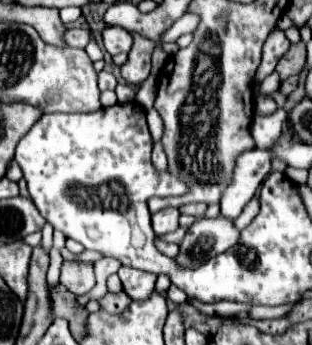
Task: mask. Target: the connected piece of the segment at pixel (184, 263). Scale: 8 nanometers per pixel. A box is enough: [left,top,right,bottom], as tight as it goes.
[174,217,240,269]

